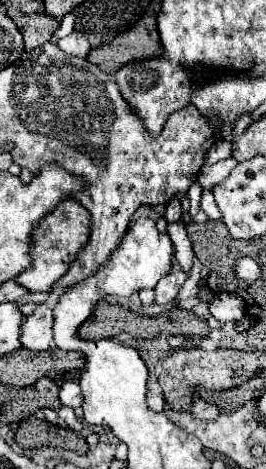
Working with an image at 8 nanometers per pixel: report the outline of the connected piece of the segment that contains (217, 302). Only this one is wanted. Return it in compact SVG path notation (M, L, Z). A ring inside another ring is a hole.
M234 294L216 296L210 302L210 314L220 322L234 322L244 318L244 300Z

